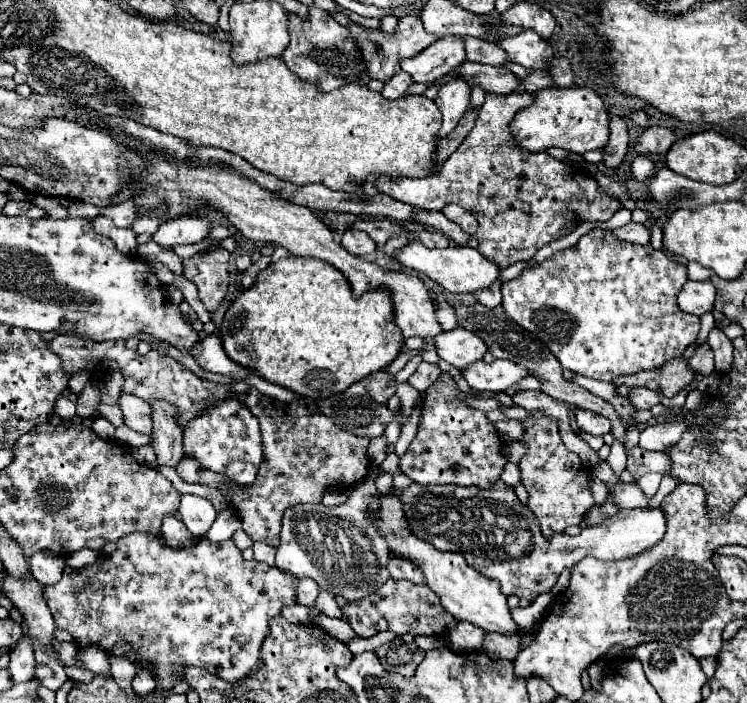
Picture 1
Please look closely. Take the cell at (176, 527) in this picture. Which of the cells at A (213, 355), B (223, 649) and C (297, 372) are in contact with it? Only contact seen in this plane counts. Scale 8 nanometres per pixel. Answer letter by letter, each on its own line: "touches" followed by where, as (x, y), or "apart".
A: apart
B: touches (174, 546)
C: apart

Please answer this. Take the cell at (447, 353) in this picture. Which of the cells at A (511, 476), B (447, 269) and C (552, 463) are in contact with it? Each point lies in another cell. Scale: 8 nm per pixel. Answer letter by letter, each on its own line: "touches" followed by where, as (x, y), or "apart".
A: apart
B: apart
C: apart

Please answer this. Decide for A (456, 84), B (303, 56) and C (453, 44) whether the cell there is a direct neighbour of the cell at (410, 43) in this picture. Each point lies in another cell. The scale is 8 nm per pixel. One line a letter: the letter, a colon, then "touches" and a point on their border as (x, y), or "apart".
A: apart
B: touches (359, 48)
C: touches (416, 54)

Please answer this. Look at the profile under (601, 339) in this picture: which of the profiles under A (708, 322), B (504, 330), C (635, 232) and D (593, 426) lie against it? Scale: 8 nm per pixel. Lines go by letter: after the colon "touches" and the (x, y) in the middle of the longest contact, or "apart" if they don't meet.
A: touches (699, 329)
B: touches (532, 334)
C: touches (628, 240)
D: apart

